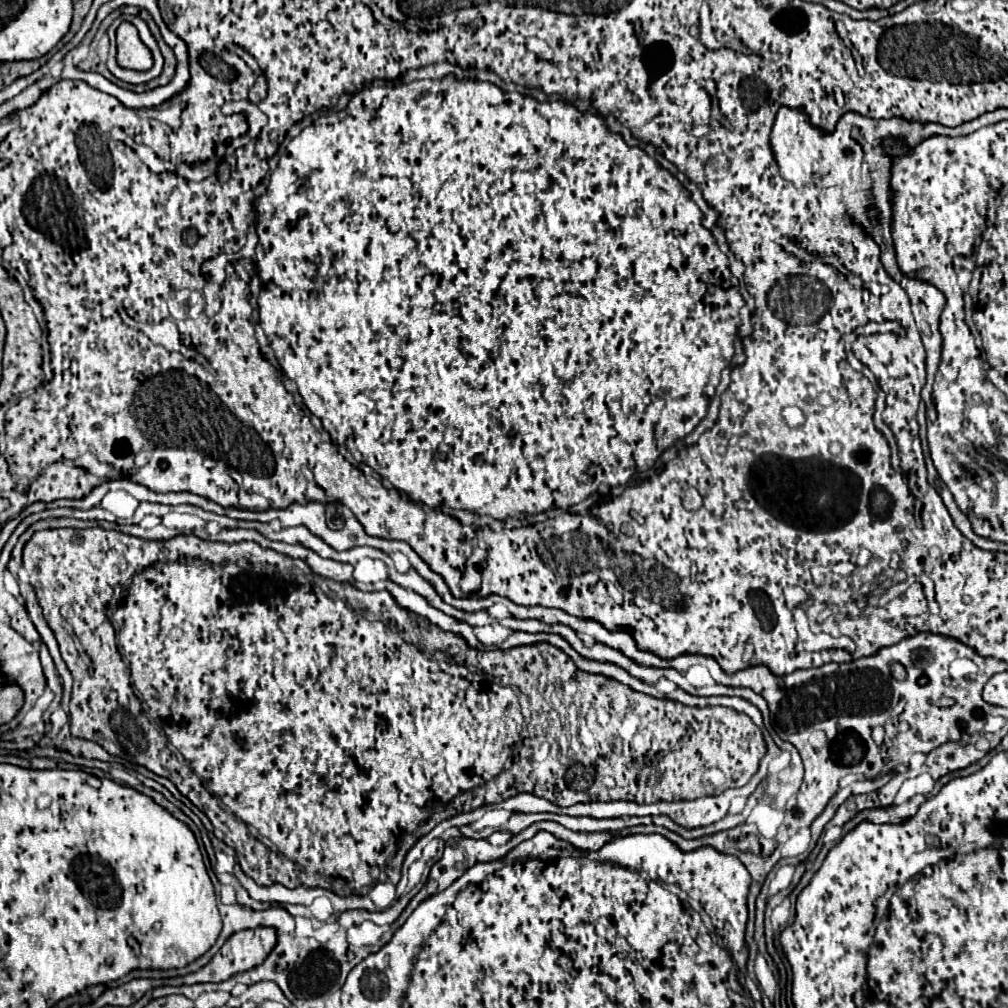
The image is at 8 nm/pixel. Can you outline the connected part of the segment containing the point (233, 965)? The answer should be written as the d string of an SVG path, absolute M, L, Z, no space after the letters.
M255 927L255 929L239 931L225 941L225 945L215 953L215 957L205 967L201 967L195 973L189 973L185 977L173 977L169 985L193 985L193 983L207 983L207 981L215 981L215 983L227 981L229 977L233 977L237 973L243 973L243 971L249 971L249 969L261 965L265 961L265 957L269 955L269 951L273 951L275 945L277 945L277 929L275 927Z

